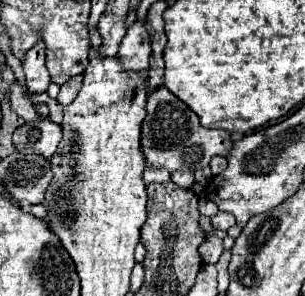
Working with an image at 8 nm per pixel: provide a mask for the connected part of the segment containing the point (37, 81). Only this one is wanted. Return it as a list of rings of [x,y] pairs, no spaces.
[[[35,42],[35,46],[25,54],[23,70],[27,76],[27,88],[31,92],[45,92],[51,78],[45,66],[45,42]]]

